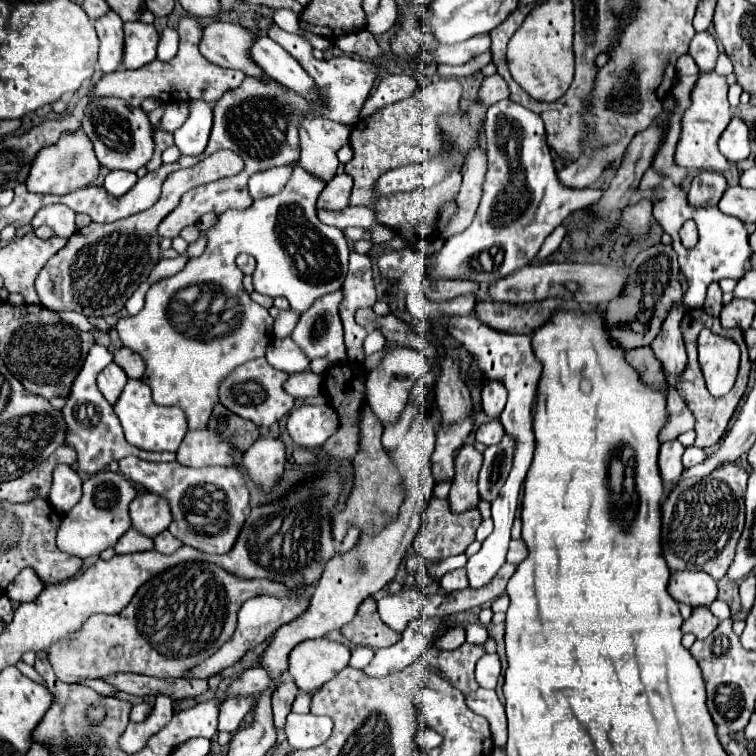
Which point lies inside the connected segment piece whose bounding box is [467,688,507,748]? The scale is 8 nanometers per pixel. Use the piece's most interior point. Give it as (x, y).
(485, 702)

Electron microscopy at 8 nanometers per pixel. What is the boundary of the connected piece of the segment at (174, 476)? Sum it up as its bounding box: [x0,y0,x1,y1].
[119,456,249,554]

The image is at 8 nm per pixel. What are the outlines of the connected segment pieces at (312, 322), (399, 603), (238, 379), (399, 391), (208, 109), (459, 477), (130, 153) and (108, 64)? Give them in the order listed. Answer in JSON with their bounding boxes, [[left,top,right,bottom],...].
[[291,290,347,364],[377,564,515,632],[219,358,295,428],[367,348,429,426],[173,100,213,156],[449,444,483,512],[81,98,153,172],[95,10,123,72]]

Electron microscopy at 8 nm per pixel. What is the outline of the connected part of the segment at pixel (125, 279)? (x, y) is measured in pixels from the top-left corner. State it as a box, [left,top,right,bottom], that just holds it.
[35,150,223,316]

